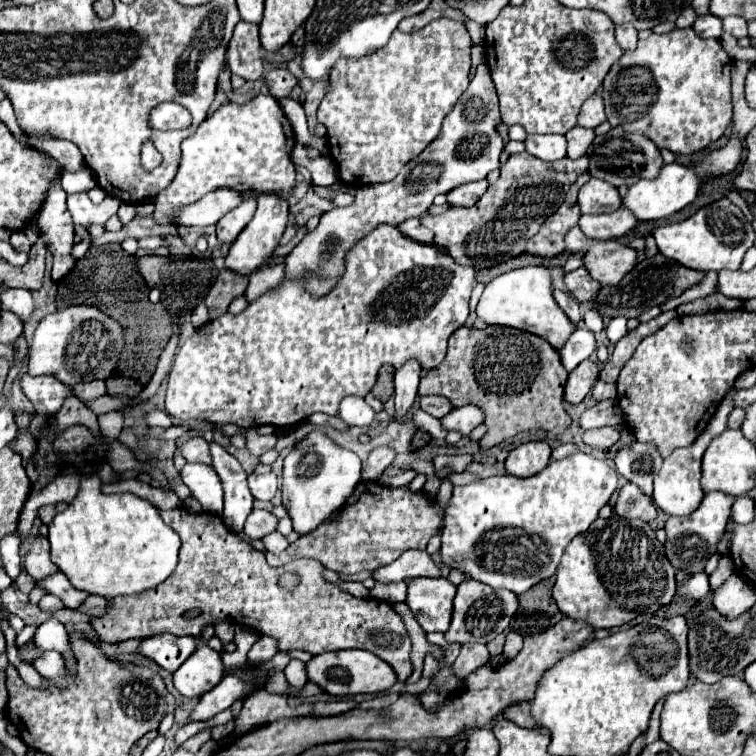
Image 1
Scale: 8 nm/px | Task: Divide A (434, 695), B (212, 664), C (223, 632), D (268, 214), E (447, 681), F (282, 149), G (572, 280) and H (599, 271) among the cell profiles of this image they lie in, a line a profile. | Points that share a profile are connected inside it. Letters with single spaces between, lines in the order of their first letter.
A E
B
C
D
F
G
H

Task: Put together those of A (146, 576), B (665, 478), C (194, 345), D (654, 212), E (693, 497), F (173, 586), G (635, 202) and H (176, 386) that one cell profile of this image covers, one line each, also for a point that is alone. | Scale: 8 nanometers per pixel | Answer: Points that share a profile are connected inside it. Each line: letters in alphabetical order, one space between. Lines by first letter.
A
B E
C H
D G
F

